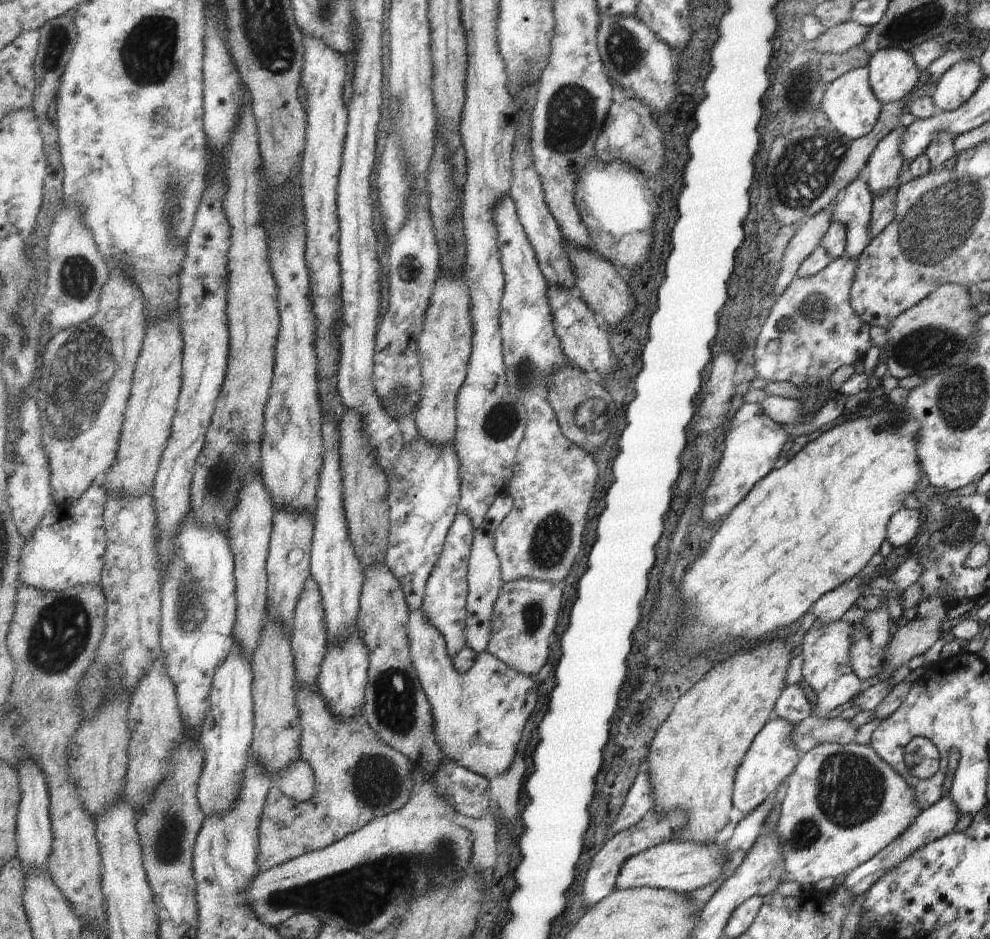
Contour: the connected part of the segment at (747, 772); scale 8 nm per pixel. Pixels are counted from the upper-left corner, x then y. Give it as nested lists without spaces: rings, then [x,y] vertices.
[[[772,715],[757,732],[748,752],[744,754],[741,766],[736,772],[733,785],[733,806],[745,816],[755,810],[771,792],[776,791],[779,784],[792,772],[797,764],[797,750],[791,746],[787,736],[797,724],[789,724],[787,720]]]

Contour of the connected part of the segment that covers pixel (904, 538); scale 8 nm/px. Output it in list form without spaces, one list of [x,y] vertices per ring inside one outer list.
[[[901,507],[889,518],[886,526],[886,540],[892,548],[911,546],[922,525],[922,514],[915,509]]]

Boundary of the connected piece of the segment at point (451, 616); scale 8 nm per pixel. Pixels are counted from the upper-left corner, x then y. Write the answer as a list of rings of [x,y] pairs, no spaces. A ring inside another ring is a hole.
[[[467,512],[458,514],[452,529],[445,541],[444,552],[440,561],[433,569],[432,577],[428,580],[428,588],[423,603],[423,612],[429,618],[429,624],[435,626],[445,637],[449,656],[454,658],[458,652],[468,644],[466,631],[468,630],[468,594],[470,590],[468,581],[469,563],[472,556],[472,544],[475,534],[473,520]]]

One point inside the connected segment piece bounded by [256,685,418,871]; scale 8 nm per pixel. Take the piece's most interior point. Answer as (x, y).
(359, 777)

